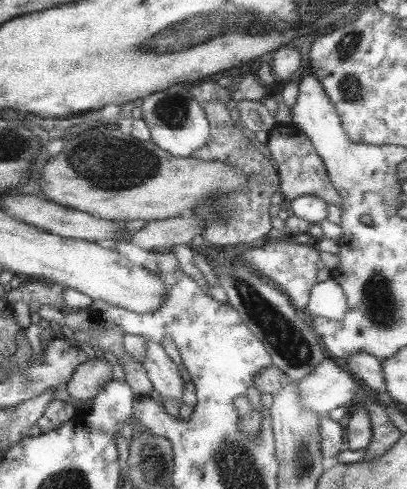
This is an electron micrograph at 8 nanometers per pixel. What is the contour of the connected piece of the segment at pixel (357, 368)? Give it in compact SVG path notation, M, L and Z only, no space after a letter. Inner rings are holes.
M355 353L349 355L342 365L355 376L363 389L371 388L375 392L383 392L386 388L380 361L364 353Z

